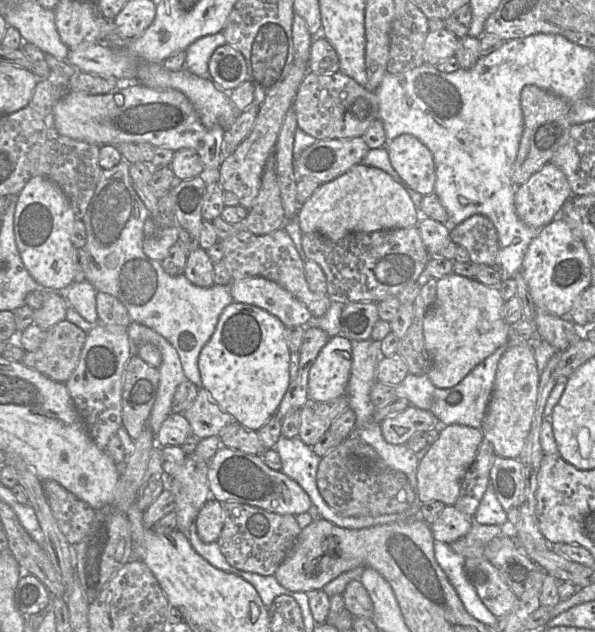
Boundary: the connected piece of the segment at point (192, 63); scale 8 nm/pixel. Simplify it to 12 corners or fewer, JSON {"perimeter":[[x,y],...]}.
{"perimeter":[[223,32],[197,39],[185,51],[184,68],[210,78],[210,57],[226,43]]}

